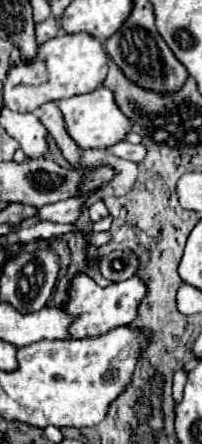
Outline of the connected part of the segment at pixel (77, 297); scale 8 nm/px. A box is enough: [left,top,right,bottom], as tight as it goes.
[70,274,148,338]

